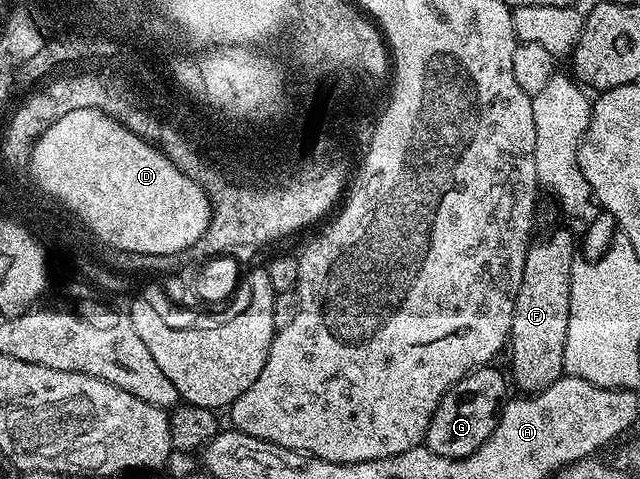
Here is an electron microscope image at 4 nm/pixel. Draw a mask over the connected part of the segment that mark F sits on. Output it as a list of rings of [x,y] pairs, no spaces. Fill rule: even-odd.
[[[564,227],[541,239],[539,236],[528,248],[526,265],[522,269],[522,285],[518,285],[518,297],[514,301],[514,321],[508,334],[510,351],[512,347],[510,379],[515,386],[517,383],[521,387],[521,392],[535,393],[546,389],[564,374],[573,262],[572,235]]]

